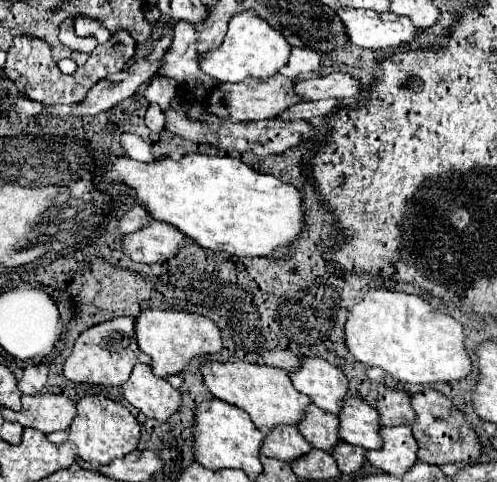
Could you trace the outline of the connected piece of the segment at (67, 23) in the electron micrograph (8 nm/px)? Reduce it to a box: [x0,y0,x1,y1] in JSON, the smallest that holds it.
[59,19,97,51]

